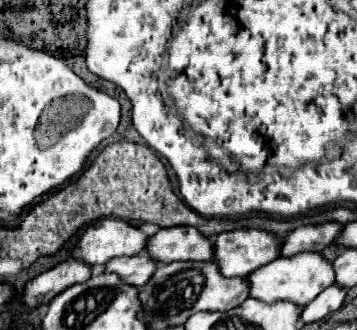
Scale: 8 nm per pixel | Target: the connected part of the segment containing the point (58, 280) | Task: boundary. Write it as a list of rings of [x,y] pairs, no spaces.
[[[68,258],[60,264],[56,264],[54,268],[42,272],[34,280],[30,280],[26,284],[22,300],[30,308],[34,308],[42,302],[50,302],[56,294],[60,294],[68,286],[78,284],[78,282],[86,282],[90,276],[92,276],[92,266],[90,264],[84,264],[84,260]]]

